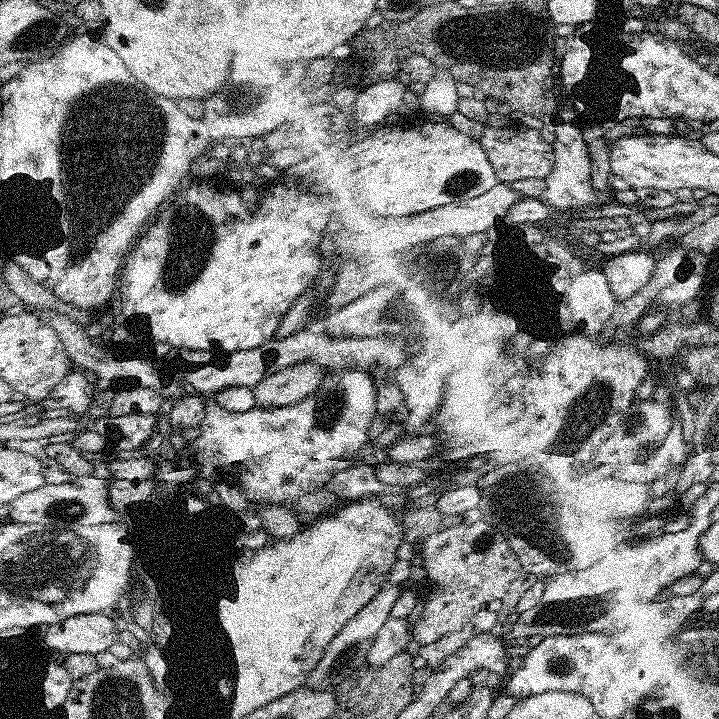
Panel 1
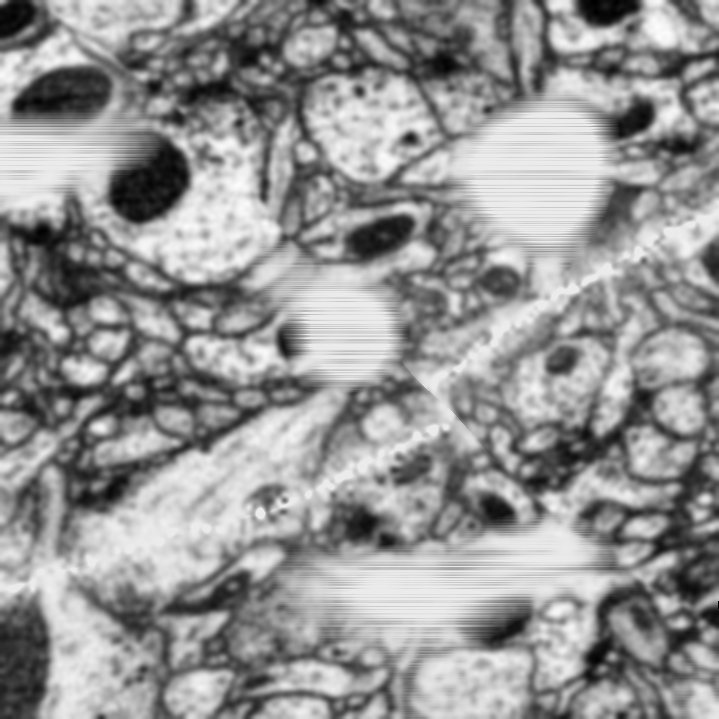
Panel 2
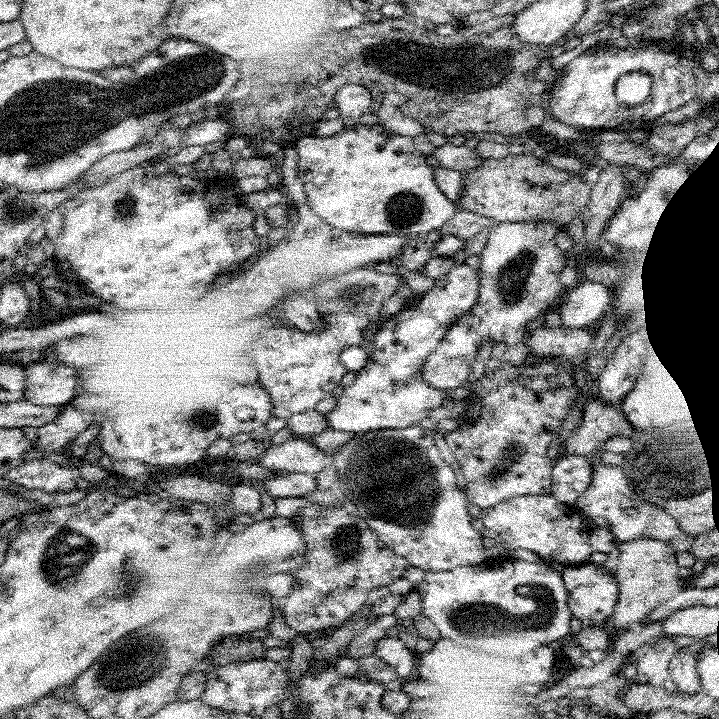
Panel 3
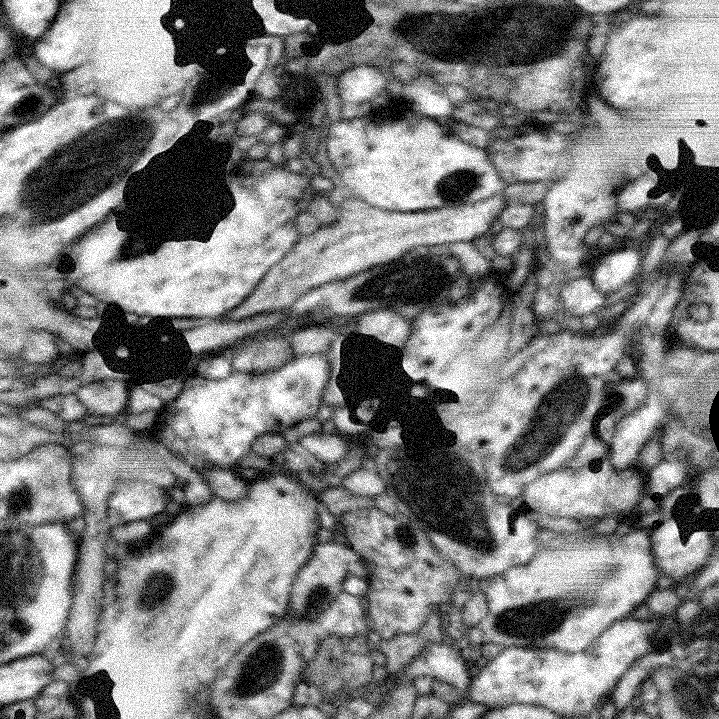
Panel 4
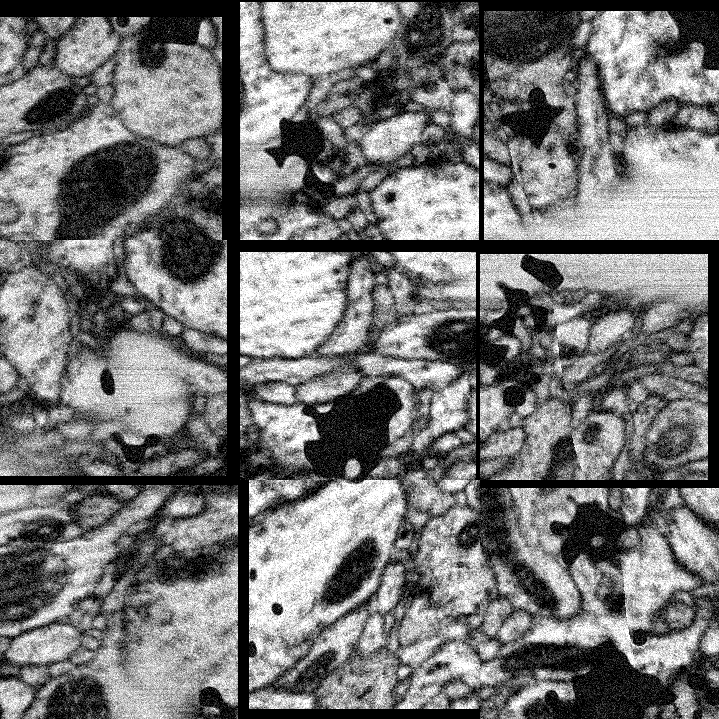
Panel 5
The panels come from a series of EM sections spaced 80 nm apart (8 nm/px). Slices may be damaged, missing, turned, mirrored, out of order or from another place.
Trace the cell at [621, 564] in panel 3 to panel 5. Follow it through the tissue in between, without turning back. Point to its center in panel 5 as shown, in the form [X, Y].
[709, 494]

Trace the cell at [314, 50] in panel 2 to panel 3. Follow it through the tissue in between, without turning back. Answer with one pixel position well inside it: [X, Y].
[352, 101]

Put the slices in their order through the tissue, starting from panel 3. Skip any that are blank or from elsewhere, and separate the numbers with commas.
3, 4, 1, 5, 2

